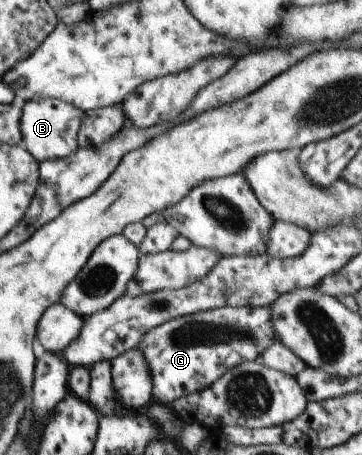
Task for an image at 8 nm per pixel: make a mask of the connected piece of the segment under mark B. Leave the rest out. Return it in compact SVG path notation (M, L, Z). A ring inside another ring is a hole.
M42 98L25 102L22 108L22 146L24 146L38 162L68 158L78 150L77 134L82 126L86 112L60 99Z

